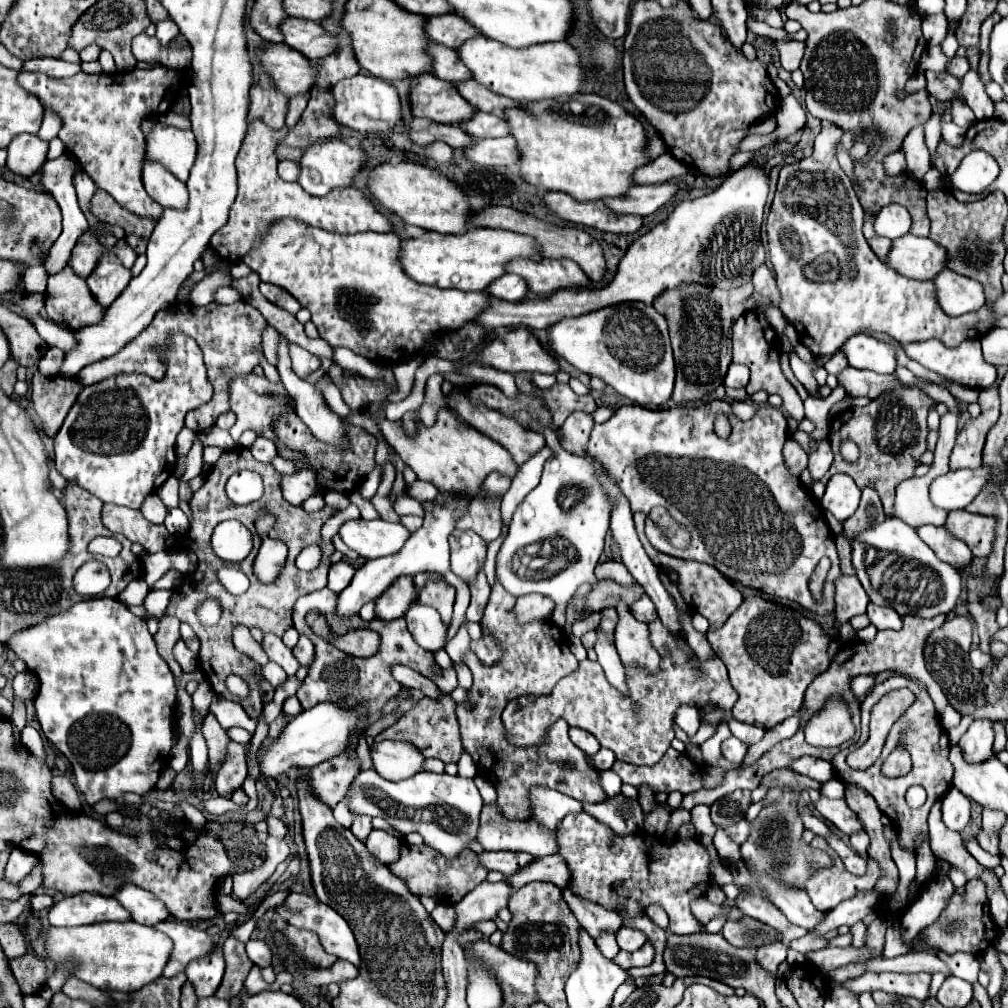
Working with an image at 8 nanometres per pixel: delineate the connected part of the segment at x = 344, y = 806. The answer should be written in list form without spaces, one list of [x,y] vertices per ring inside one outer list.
[[[348,794],[345,798],[336,805],[336,807],[332,810],[333,815],[337,821],[344,827],[350,828],[353,821],[353,815],[348,809]]]

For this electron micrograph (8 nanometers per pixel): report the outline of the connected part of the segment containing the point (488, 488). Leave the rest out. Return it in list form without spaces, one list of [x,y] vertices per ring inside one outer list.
[[[492,471],[484,479],[480,495],[470,503],[470,511],[458,521],[458,529],[476,531],[486,545],[496,541],[500,537],[500,501],[510,489],[510,483],[510,477]]]

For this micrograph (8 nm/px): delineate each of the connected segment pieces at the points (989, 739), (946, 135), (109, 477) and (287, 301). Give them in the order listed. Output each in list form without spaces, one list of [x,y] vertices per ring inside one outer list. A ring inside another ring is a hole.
[[[974,719],[958,745],[962,747],[966,761],[980,763],[994,755],[992,743],[994,743],[994,721],[992,719]]]
[[[944,123],[942,125],[942,141],[948,143],[950,147],[960,147],[964,143],[966,129],[954,125],[954,123]]]
[[[170,333],[166,347],[160,349],[166,355],[166,375],[154,381],[148,375],[130,373],[114,375],[100,383],[88,385],[80,391],[76,403],[68,411],[64,425],[54,437],[54,463],[66,481],[76,481],[80,487],[102,499],[104,503],[126,505],[138,509],[146,495],[154,493],[176,467],[176,435],[184,427],[184,417],[190,409],[204,405],[212,397],[212,385],[206,377],[200,347],[192,337],[184,333]]]
[[[260,283],[260,291],[262,291],[262,295],[264,295],[270,303],[286,309],[286,311],[292,313],[292,315],[298,313],[300,303],[298,303],[288,291],[284,291],[284,289],[280,289],[280,287],[274,287],[274,285],[270,285],[270,283]]]

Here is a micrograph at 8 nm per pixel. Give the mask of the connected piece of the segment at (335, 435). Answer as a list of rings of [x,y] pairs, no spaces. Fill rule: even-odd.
[[[280,337],[280,351],[278,351],[278,373],[280,379],[290,393],[298,417],[308,425],[308,429],[326,443],[342,445],[344,439],[344,419],[338,417],[324,401],[324,397],[314,389],[314,385],[302,381],[290,367],[288,357],[288,343],[284,337]]]

